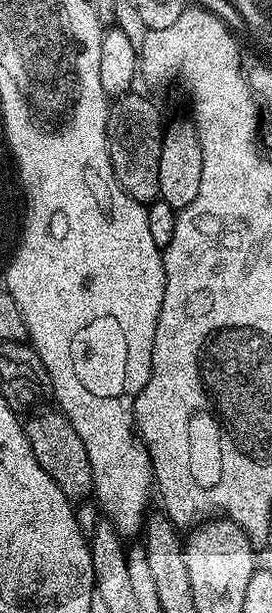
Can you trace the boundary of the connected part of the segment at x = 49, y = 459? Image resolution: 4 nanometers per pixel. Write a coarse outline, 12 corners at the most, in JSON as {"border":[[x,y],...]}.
{"border":[[69,417],[25,419],[34,466],[67,499],[90,496],[89,453]]}

